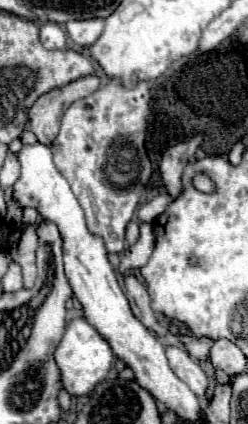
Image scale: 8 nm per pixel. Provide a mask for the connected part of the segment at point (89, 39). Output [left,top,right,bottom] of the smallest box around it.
[66,19,104,47]

